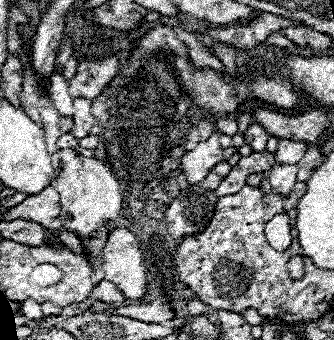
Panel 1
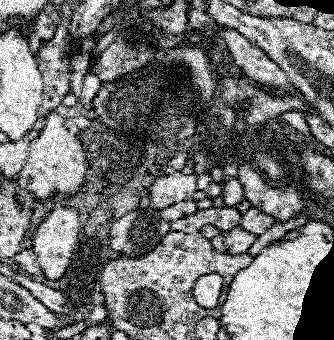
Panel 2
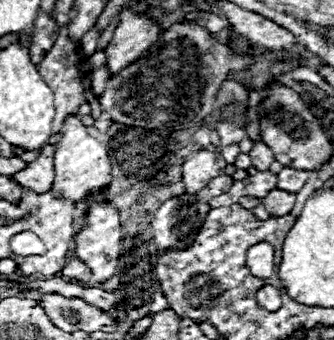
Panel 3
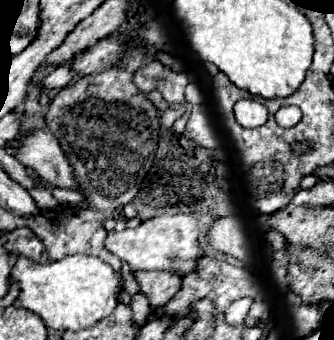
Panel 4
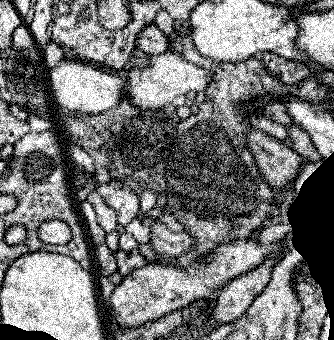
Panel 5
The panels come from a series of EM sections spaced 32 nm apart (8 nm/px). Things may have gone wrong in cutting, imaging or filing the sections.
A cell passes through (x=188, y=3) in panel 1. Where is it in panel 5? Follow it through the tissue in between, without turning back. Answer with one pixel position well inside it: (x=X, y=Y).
(x=235, y=300)

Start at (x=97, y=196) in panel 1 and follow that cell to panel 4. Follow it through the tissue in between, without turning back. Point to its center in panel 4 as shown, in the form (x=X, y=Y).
(x=161, y=241)

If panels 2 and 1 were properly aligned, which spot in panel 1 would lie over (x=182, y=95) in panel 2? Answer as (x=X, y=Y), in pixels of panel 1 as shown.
(x=166, y=72)

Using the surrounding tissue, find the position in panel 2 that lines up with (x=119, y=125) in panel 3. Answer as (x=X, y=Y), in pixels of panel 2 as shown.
(x=101, y=128)

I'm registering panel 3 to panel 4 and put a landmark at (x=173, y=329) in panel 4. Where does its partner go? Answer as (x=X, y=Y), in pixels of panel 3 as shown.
(x=2, y=198)

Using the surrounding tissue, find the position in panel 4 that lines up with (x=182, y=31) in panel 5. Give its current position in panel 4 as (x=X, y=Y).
(x=122, y=291)

